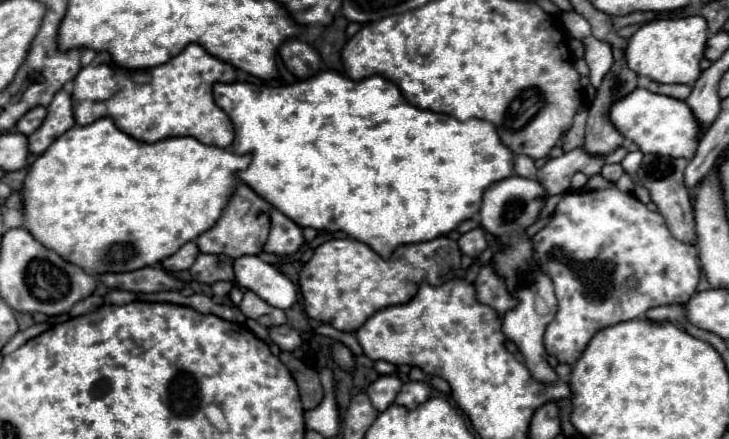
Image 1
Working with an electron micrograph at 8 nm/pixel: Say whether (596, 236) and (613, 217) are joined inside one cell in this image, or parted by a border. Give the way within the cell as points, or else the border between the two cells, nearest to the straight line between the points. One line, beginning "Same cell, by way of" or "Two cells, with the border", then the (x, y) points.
Same cell, by way of (605, 227)

